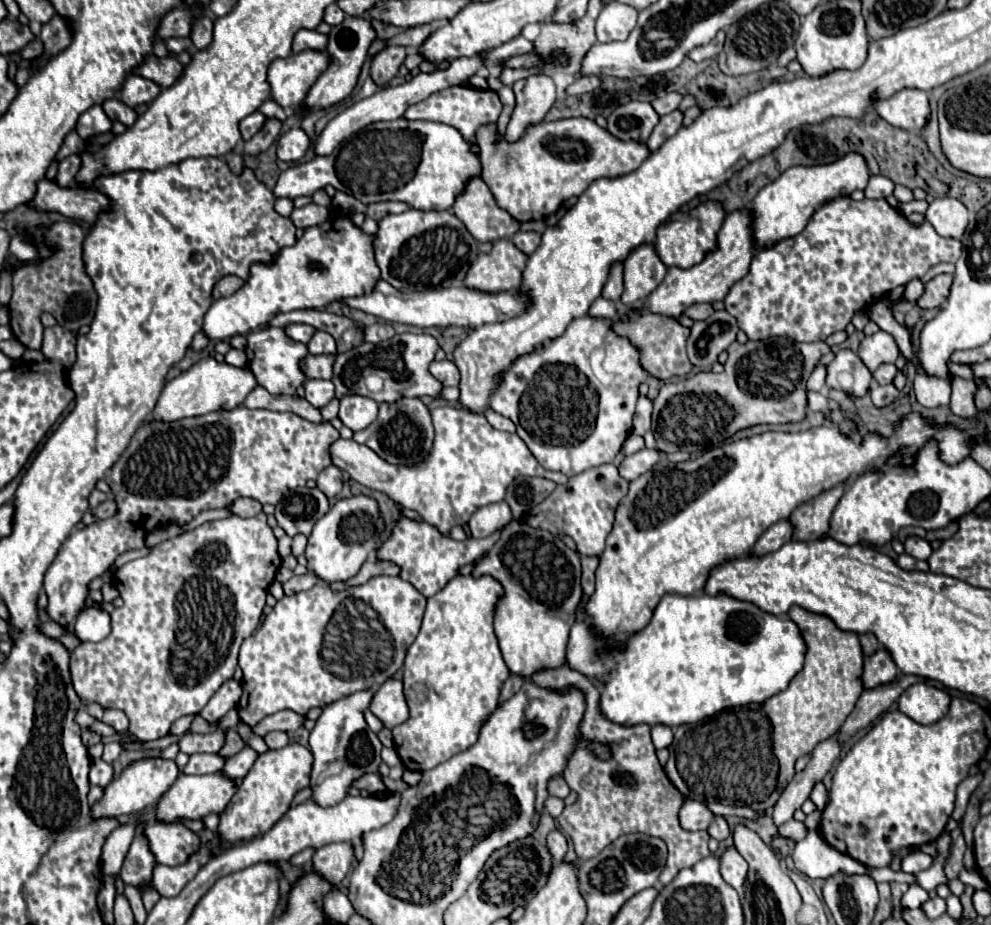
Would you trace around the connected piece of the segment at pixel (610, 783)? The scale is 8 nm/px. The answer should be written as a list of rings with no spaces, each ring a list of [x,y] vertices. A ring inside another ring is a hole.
[[[567,662],[559,668],[537,670],[533,674],[533,682],[555,690],[563,690],[565,686],[575,684],[577,688],[583,688],[587,696],[587,712],[581,724],[583,740],[577,744],[577,750],[573,752],[563,772],[563,778],[567,780],[569,788],[579,794],[579,800],[573,806],[565,806],[563,814],[557,818],[565,836],[571,838],[579,860],[589,860],[591,856],[597,856],[607,844],[611,844],[611,840],[619,838],[621,834],[643,832],[649,836],[657,836],[667,842],[669,848],[669,872],[661,872],[659,876],[659,882],[667,886],[679,870],[689,868],[711,854],[707,848],[707,832],[687,832],[679,826],[677,812],[685,796],[671,784],[665,770],[661,768],[655,746],[649,738],[651,728],[647,724],[621,726],[607,720],[599,708],[599,688],[581,672],[571,670]],[[587,740],[611,744],[613,756],[609,760],[595,760],[595,756],[591,756],[591,752],[587,752],[585,748]]]

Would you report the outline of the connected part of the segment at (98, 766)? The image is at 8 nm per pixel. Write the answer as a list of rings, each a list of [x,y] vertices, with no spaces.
[[[101,758],[93,760],[91,772],[89,772],[89,780],[95,786],[107,786],[113,780],[113,768],[111,768],[111,764],[103,762]]]

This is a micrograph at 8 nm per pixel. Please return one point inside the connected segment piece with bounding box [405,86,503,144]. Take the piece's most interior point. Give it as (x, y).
(465, 108)

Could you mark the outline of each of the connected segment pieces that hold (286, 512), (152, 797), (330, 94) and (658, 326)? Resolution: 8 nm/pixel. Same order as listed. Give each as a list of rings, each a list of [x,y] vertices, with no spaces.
[[[295,488],[275,506],[277,524],[289,534],[309,536],[315,522],[329,510],[327,496],[319,488]]]
[[[161,756],[159,758],[135,760],[119,774],[119,778],[115,778],[105,788],[103,800],[99,800],[99,804],[91,806],[91,816],[109,818],[109,816],[119,816],[119,814],[143,812],[145,808],[159,802],[159,798],[171,788],[171,784],[177,780],[177,776],[179,776],[179,768],[177,768],[175,760],[167,760],[167,758],[161,758]]]
[[[345,18],[339,26],[333,26],[331,34],[329,34],[329,44],[327,44],[327,52],[331,58],[329,68],[319,76],[319,80],[307,92],[307,96],[303,100],[303,108],[305,110],[323,110],[323,108],[329,108],[329,106],[341,102],[343,98],[347,98],[357,84],[357,76],[365,62],[367,48],[373,40],[375,40],[375,30],[371,28],[371,22],[367,18]]]
[[[643,312],[643,314],[633,316],[631,320],[613,320],[611,328],[617,336],[631,340],[631,344],[641,354],[643,370],[649,372],[651,376],[659,380],[669,380],[673,376],[687,376],[693,370],[693,364],[689,362],[687,352],[685,352],[685,340],[689,336],[689,328],[683,328],[673,318],[653,314],[653,312]]]

